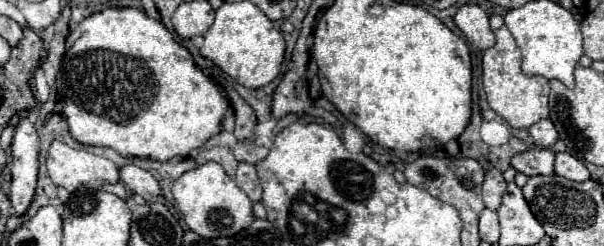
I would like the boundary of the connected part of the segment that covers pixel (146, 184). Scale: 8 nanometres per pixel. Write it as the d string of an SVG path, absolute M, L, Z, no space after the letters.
M122 166L120 168L120 180L134 194L140 194L144 200L154 200L160 194L158 180L150 172L146 172L138 166Z

